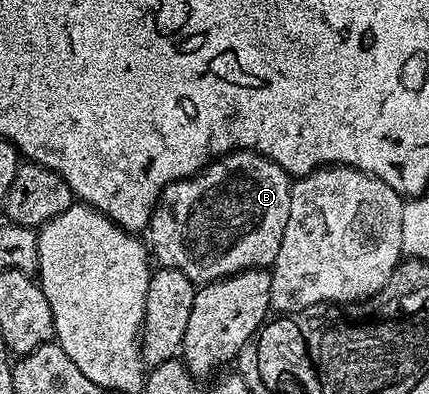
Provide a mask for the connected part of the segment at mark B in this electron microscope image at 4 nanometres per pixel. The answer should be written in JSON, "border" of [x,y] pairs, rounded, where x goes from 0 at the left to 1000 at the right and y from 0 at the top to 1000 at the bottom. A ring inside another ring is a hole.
{"border":[[[552,378],[545,388],[527,388],[520,398],[506,398],[480,429],[462,437],[450,449],[429,449],[424,459],[406,459],[380,480],[380,495],[371,503],[371,518],[361,523],[352,543],[347,594],[347,642],[373,675],[422,688],[450,716],[457,728],[485,723],[499,713],[522,713],[541,703],[545,693],[566,693],[573,683],[611,683],[639,673],[646,657],[646,637],[655,637],[655,596],[664,596],[664,566],[674,566],[674,495],[678,492],[681,452],[646,414],[636,414],[618,393],[594,388],[585,378]]]}

